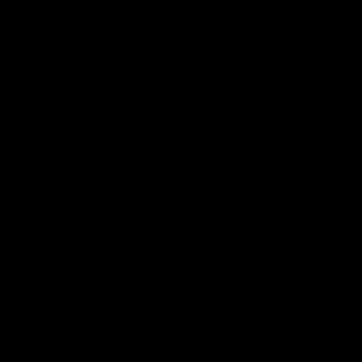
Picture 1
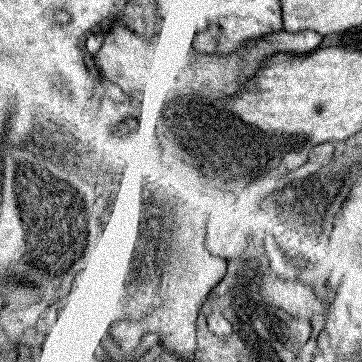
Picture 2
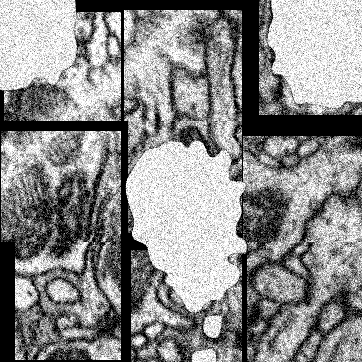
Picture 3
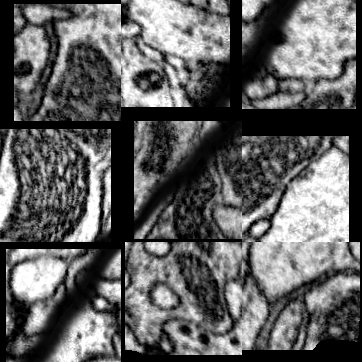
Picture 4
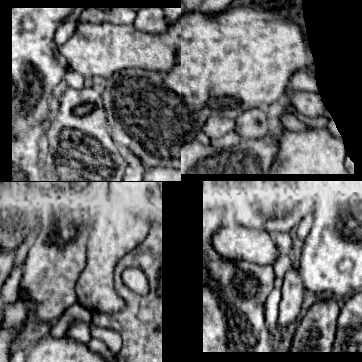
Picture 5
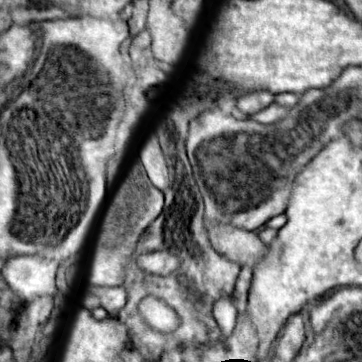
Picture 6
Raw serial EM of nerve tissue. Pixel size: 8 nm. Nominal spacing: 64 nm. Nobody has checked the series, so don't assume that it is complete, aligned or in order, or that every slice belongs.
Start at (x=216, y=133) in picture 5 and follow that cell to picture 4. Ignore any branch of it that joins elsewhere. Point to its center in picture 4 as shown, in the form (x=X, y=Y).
(x=257, y=89)

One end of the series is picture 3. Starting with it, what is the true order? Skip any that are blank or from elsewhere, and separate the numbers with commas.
3, 6, 4, 2, 5

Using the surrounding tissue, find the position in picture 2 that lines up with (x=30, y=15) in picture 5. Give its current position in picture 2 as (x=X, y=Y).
(x=58, y=23)

